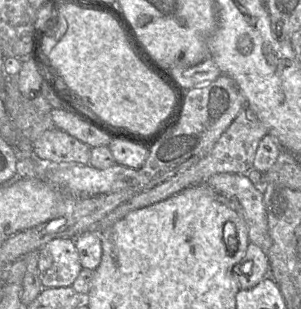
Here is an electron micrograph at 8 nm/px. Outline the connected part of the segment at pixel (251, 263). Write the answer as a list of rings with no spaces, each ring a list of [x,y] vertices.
[[[249,243],[245,256],[233,267],[233,276],[239,289],[255,287],[262,279],[269,276],[267,255],[254,243]]]

